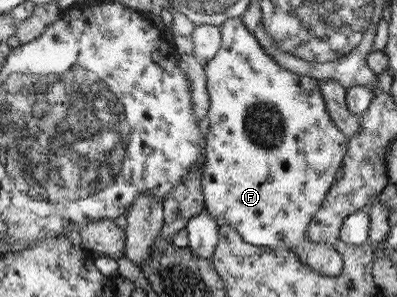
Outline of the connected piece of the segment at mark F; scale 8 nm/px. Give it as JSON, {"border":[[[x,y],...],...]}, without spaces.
{"border":[[[232,18],[224,21],[221,27],[221,47],[213,56],[204,63],[204,73],[207,74],[207,89],[208,89],[208,116],[206,122],[208,123],[207,140],[205,142],[205,176],[202,183],[203,196],[205,199],[205,208],[207,212],[214,216],[222,216],[226,220],[226,226],[234,228],[239,231],[239,234],[253,245],[268,247],[270,249],[276,247],[290,247],[296,251],[296,255],[300,261],[308,265],[311,270],[323,274],[323,276],[340,275],[343,270],[343,258],[329,245],[313,245],[308,240],[308,225],[311,224],[312,218],[319,213],[319,209],[327,199],[327,194],[330,192],[334,180],[336,180],[336,172],[342,166],[342,160],[346,160],[346,152],[350,149],[350,140],[343,131],[336,126],[335,121],[328,113],[327,103],[324,102],[324,96],[320,92],[318,80],[308,75],[299,76],[285,68],[282,68],[274,61],[265,51],[262,46],[258,44],[254,35],[244,27],[241,18]]]}

